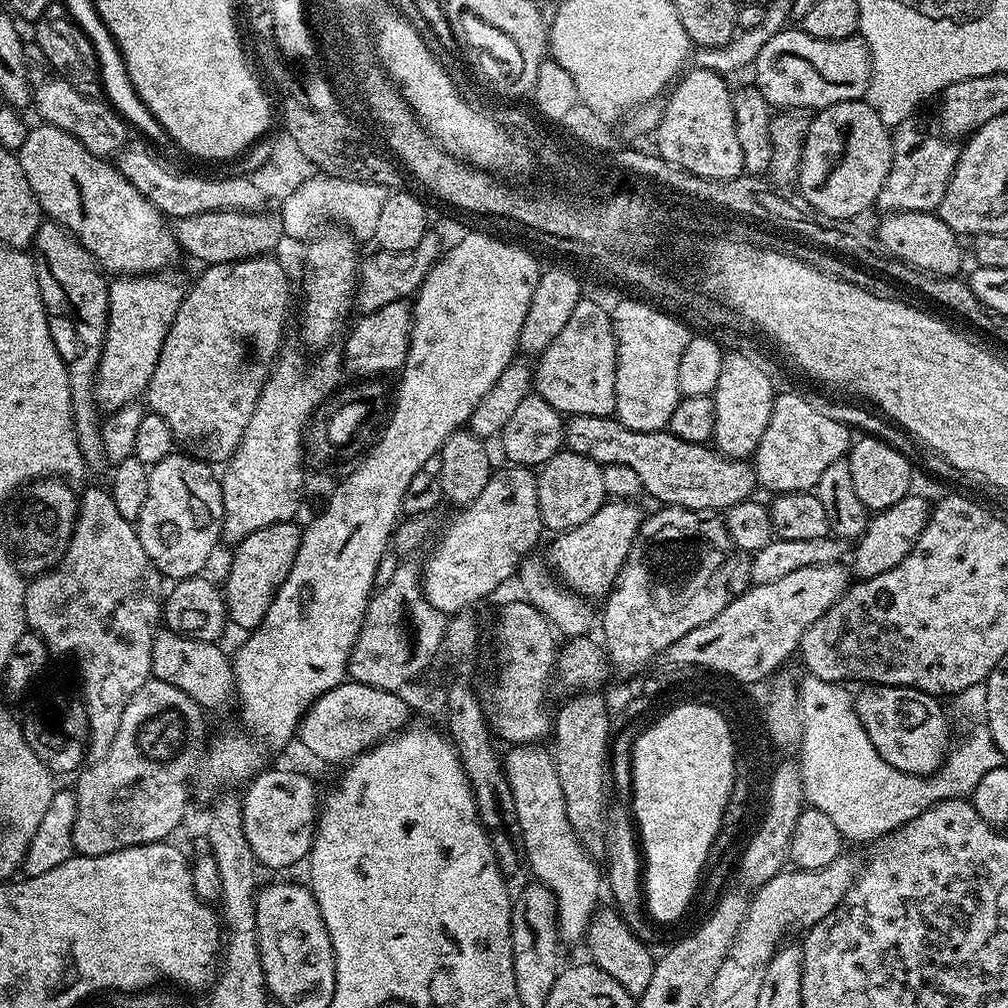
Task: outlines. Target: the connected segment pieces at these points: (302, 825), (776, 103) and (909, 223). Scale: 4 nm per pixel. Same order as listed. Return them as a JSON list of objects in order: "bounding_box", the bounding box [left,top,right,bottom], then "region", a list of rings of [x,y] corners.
[{"bounding_box":[243,768,318,868],"region":[[[272,768],[269,772],[257,771],[247,785],[248,793],[243,793],[244,830],[250,842],[250,850],[256,855],[257,865],[268,868],[292,868],[296,863],[307,861],[312,850],[312,840],[316,836],[318,819],[318,792],[316,784],[300,772],[291,772],[288,768]]]},{"bounding_box":[754,27,872,110],"region":[[[785,27],[784,31],[774,34],[758,54],[754,65],[756,71],[755,87],[760,89],[762,98],[766,98],[768,107],[773,110],[819,110],[834,106],[838,102],[862,100],[868,95],[872,81],[872,59],[868,43],[857,34],[841,40],[823,40],[806,34],[799,27]]]},{"bounding_box":[874,212,964,278],"region":[[[893,212],[883,217],[880,229],[875,229],[874,235],[880,240],[880,244],[890,255],[896,256],[909,266],[919,268],[925,274],[933,277],[952,278],[957,275],[960,263],[964,260],[964,252],[960,249],[961,237],[957,236],[946,222],[942,222],[939,215],[930,212]]]}]

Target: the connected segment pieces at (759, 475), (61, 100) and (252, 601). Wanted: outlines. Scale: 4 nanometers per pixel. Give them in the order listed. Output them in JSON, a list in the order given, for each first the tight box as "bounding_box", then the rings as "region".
[{"bounding_box":[754,392,854,494],"region":[[[780,392],[772,403],[770,422],[762,442],[758,442],[754,467],[756,483],[761,489],[769,488],[772,494],[786,492],[812,492],[826,466],[845,459],[854,443],[850,428],[842,422],[826,418],[814,410],[807,395]]]},{"bounding_box":[34,78,126,158],"region":[[[49,78],[35,89],[34,108],[40,111],[39,119],[43,123],[58,126],[58,130],[66,130],[66,134],[78,138],[78,142],[82,142],[82,146],[86,146],[86,150],[95,156],[108,158],[125,147],[126,125],[123,119],[103,99],[78,94],[74,86],[62,79]]]},{"bounding_box":[222,520,302,630],"region":[[[287,520],[270,526],[262,526],[262,530],[254,530],[254,534],[242,538],[235,545],[232,565],[228,568],[228,577],[222,580],[224,605],[228,607],[228,619],[234,625],[251,630],[260,627],[262,618],[266,618],[266,610],[270,610],[270,602],[278,594],[282,582],[290,574],[294,566],[294,558],[298,558],[298,548],[302,528],[299,523]]]}]

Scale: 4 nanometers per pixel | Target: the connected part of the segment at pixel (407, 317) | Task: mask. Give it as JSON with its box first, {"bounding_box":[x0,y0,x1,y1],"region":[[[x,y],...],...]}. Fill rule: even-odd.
{"bounding_box":[343,300,412,378],"region":[[[395,300],[378,310],[363,313],[359,318],[361,320],[356,325],[353,323],[343,337],[343,367],[347,371],[349,368],[350,371],[357,372],[357,377],[360,378],[379,378],[383,372],[399,373],[406,362],[412,333],[411,307],[404,300]]]}

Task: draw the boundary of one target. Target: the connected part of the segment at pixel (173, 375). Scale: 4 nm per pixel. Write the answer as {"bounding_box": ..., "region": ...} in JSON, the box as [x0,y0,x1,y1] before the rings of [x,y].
{"bounding_box":[146,255,288,466],"region":[[[275,255],[255,256],[252,260],[235,260],[225,264],[210,264],[203,269],[204,273],[196,280],[193,288],[189,287],[184,294],[184,301],[178,306],[178,314],[166,334],[166,342],[162,342],[162,354],[158,354],[158,366],[154,366],[154,374],[148,383],[146,404],[151,411],[166,418],[166,426],[170,426],[170,434],[174,434],[176,444],[187,455],[195,456],[213,466],[223,465],[242,442],[242,434],[246,434],[246,426],[254,414],[254,406],[258,406],[258,398],[268,382],[272,369],[281,355],[280,343],[284,340],[284,323],[288,320],[288,272],[276,261]]]}

